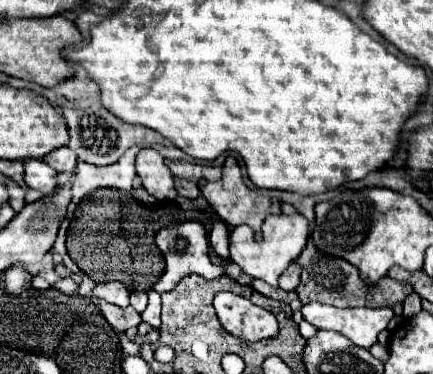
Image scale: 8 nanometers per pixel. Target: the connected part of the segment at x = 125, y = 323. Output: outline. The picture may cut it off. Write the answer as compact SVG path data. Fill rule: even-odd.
M95 301L101 309L101 313L105 315L105 319L112 329L125 332L131 327L137 327L141 321L141 315L129 305L129 307L117 307L117 305L111 305L107 301Z

